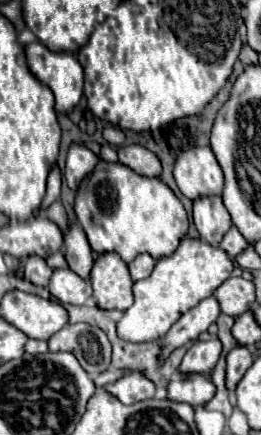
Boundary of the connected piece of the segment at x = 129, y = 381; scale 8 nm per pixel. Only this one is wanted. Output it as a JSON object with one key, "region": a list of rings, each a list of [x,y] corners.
{"region":[[[132,370],[132,372],[126,372],[114,384],[106,386],[106,390],[110,394],[114,394],[122,404],[134,404],[134,402],[140,402],[140,400],[154,398],[156,388],[148,378],[144,378],[140,372]]]}

